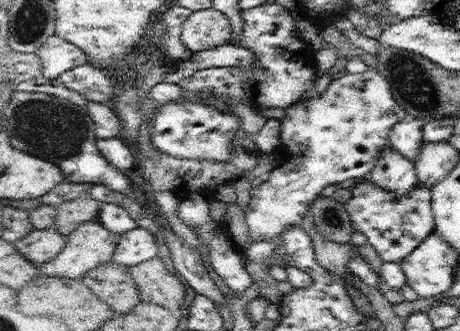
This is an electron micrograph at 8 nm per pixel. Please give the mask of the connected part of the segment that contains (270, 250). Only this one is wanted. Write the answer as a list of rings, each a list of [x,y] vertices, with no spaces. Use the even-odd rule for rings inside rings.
[[[370,69],[365,73],[349,73],[341,78],[337,78],[330,83],[325,92],[317,94],[308,100],[291,105],[286,109],[286,112],[285,117],[281,120],[281,138],[277,149],[277,165],[268,174],[268,179],[260,184],[256,190],[253,190],[250,204],[245,209],[246,220],[250,227],[249,233],[252,238],[252,242],[246,248],[246,256],[251,261],[267,262],[269,264],[269,273],[277,282],[290,282],[290,277],[287,267],[282,267],[279,263],[274,261],[278,257],[278,253],[276,253],[277,245],[274,243],[274,241],[276,241],[276,237],[283,238],[284,233],[286,233],[288,229],[292,229],[294,225],[302,225],[302,223],[304,223],[304,219],[306,219],[306,215],[309,215],[312,212],[313,205],[316,203],[316,200],[322,196],[322,191],[324,191],[328,185],[341,185],[340,183],[342,183],[342,181],[352,179],[352,177],[369,177],[372,170],[376,169],[376,167],[380,165],[380,156],[382,156],[388,148],[394,148],[394,145],[392,145],[391,133],[392,130],[395,129],[396,124],[400,121],[406,120],[407,117],[410,117],[410,113],[407,108],[404,107],[398,99],[396,99],[391,80],[389,80],[386,75],[382,75],[382,73],[380,73],[377,69]]]

